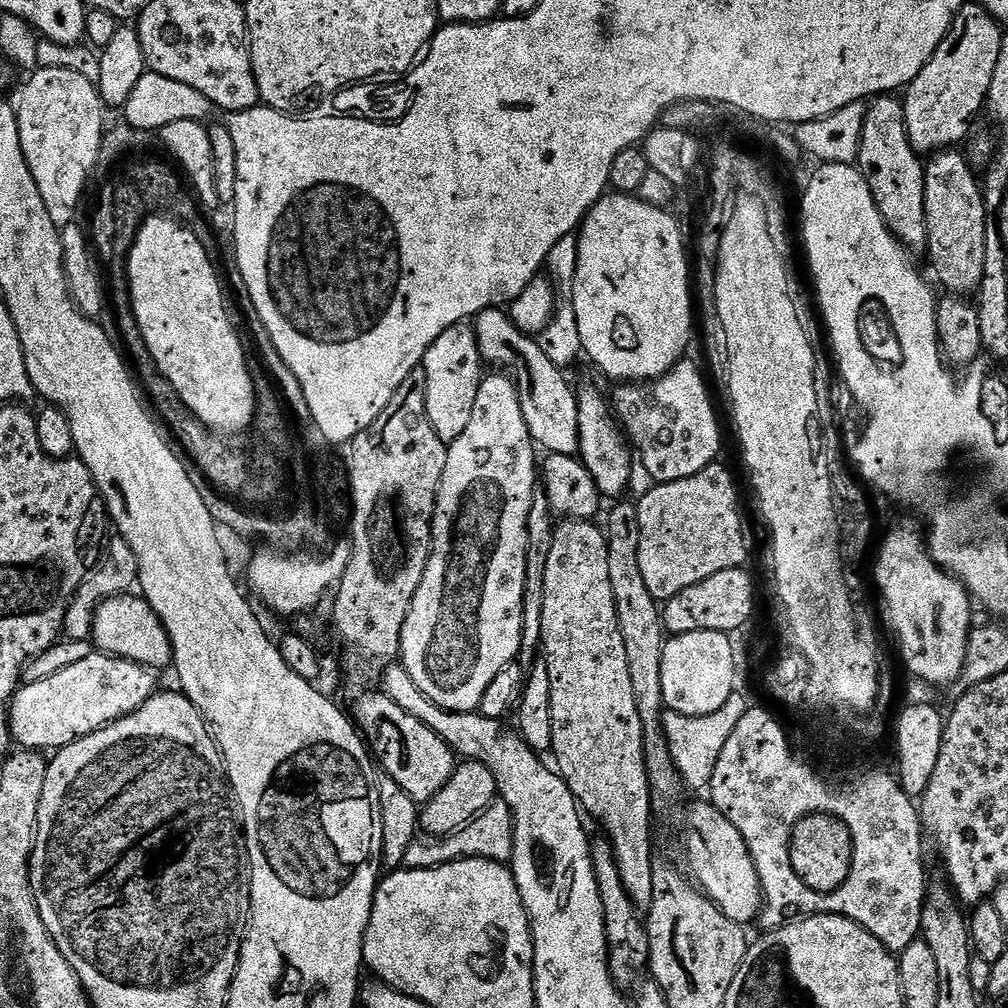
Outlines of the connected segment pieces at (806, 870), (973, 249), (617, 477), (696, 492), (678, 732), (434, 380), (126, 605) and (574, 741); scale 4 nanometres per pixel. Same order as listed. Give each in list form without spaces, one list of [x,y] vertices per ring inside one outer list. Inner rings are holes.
[[[820,808],[808,814],[810,818],[802,818],[802,822],[798,822],[791,834],[791,873],[810,889],[811,893],[832,893],[849,876],[853,844],[848,841],[848,832],[838,822],[838,812]]]
[[[946,148],[943,152],[934,152],[924,164],[924,201],[926,202],[926,230],[928,246],[926,255],[940,279],[943,291],[965,298],[971,297],[980,289],[982,266],[986,262],[986,230],[990,226],[990,210],[984,204],[984,189],[978,176],[972,173],[973,165],[969,157],[963,156],[956,148]]]
[[[592,384],[579,385],[576,393],[578,402],[578,434],[580,435],[579,459],[583,460],[586,470],[594,476],[601,497],[623,497],[628,483],[632,480],[632,464],[634,468],[634,452],[630,441],[624,435],[624,429],[610,403]]]
[[[720,462],[714,463],[706,470],[694,474],[690,478],[678,478],[678,482],[666,482],[665,484],[653,483],[651,485],[652,489],[641,500],[638,500],[636,504],[638,526],[640,527],[638,566],[642,570],[642,579],[646,581],[646,590],[650,590],[650,594],[658,602],[674,598],[674,594],[682,594],[682,590],[688,589],[689,586],[698,586],[698,582],[710,578],[710,574],[718,574],[722,570],[730,570],[731,568],[742,568],[749,563],[747,561],[748,540],[744,537],[744,520],[740,517],[740,504],[736,501],[736,484],[732,481],[731,474],[723,468],[722,464]]]
[[[733,691],[730,698],[726,698],[726,706],[722,710],[714,710],[714,714],[705,716],[687,716],[677,712],[664,712],[664,733],[666,742],[670,746],[670,754],[674,766],[678,770],[681,781],[692,788],[707,789],[714,778],[714,766],[718,766],[718,757],[721,756],[730,734],[734,734],[734,726],[742,722],[748,713],[750,701],[740,693]]]
[[[465,322],[450,326],[426,350],[423,368],[426,370],[426,414],[434,434],[442,438],[446,445],[454,443],[470,426],[470,414],[474,414],[474,398],[478,398],[478,386],[482,379],[482,361],[476,330],[471,323]]]
[[[127,594],[104,600],[93,616],[91,643],[96,643],[101,653],[133,660],[153,670],[172,664],[172,643],[154,610],[140,594]]]
[[[561,519],[556,524],[556,532],[554,534],[554,546],[550,546],[550,558],[546,561],[546,586],[544,587],[544,597],[542,598],[542,630],[540,631],[540,648],[542,649],[542,663],[550,678],[550,710],[552,711],[552,747],[551,755],[556,755],[555,771],[560,773],[561,778],[566,782],[568,789],[574,794],[577,805],[585,813],[592,812],[592,816],[596,820],[600,820],[603,835],[607,836],[612,849],[614,850],[614,858],[618,862],[618,874],[622,874],[622,886],[626,886],[626,894],[630,894],[630,902],[634,902],[634,906],[641,910],[647,910],[652,905],[654,898],[654,870],[658,863],[657,857],[652,857],[652,807],[654,801],[652,798],[652,787],[648,781],[648,771],[646,770],[646,762],[644,761],[644,727],[642,726],[642,718],[638,714],[638,702],[634,694],[634,685],[630,682],[630,665],[626,663],[626,642],[622,642],[622,630],[618,626],[618,614],[614,606],[614,590],[610,590],[610,558],[608,557],[608,538],[603,531],[596,529],[597,525],[590,520],[565,520]]]

